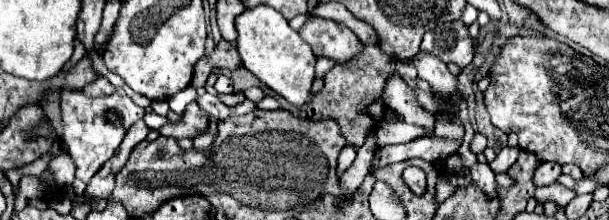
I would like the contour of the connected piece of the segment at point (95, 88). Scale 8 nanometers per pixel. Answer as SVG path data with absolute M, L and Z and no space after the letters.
M98 77L98 79L94 79L92 83L88 83L88 85L84 87L84 93L86 93L88 97L102 97L102 95L112 95L114 89L116 89L116 87L114 87L106 77Z

